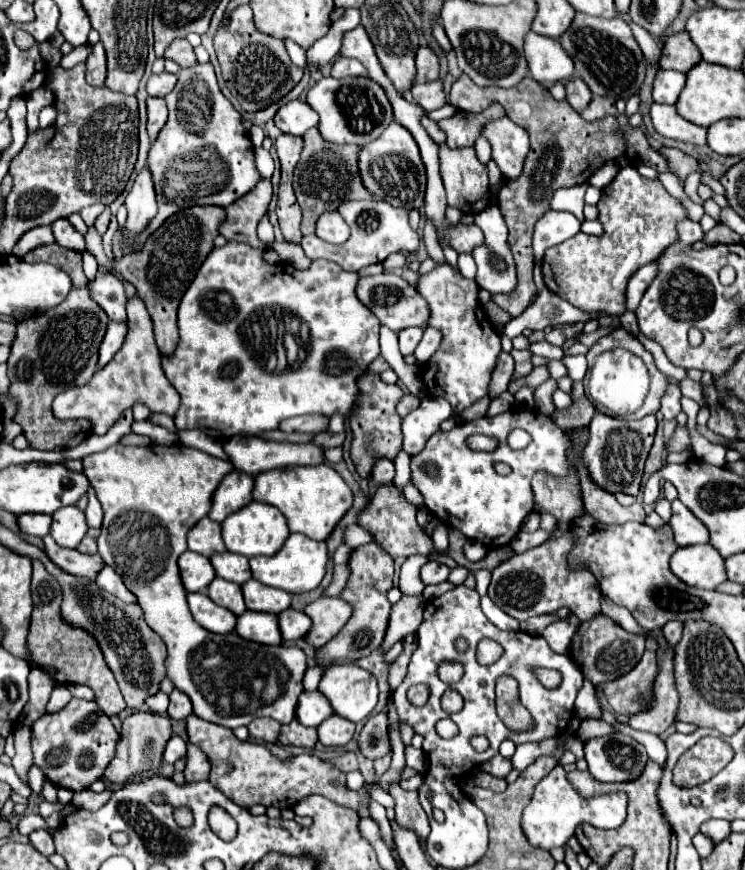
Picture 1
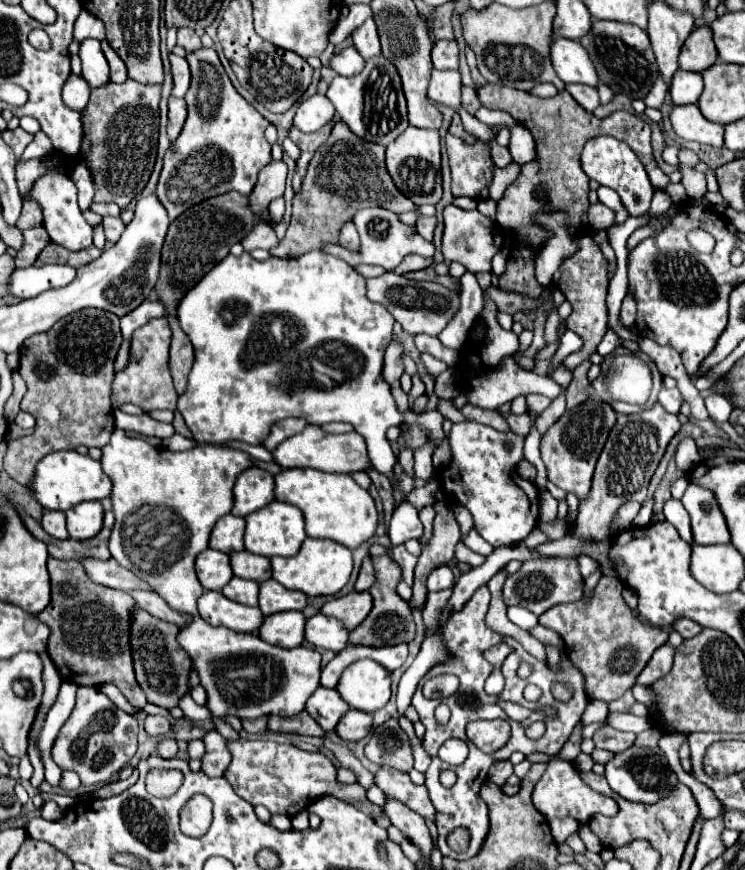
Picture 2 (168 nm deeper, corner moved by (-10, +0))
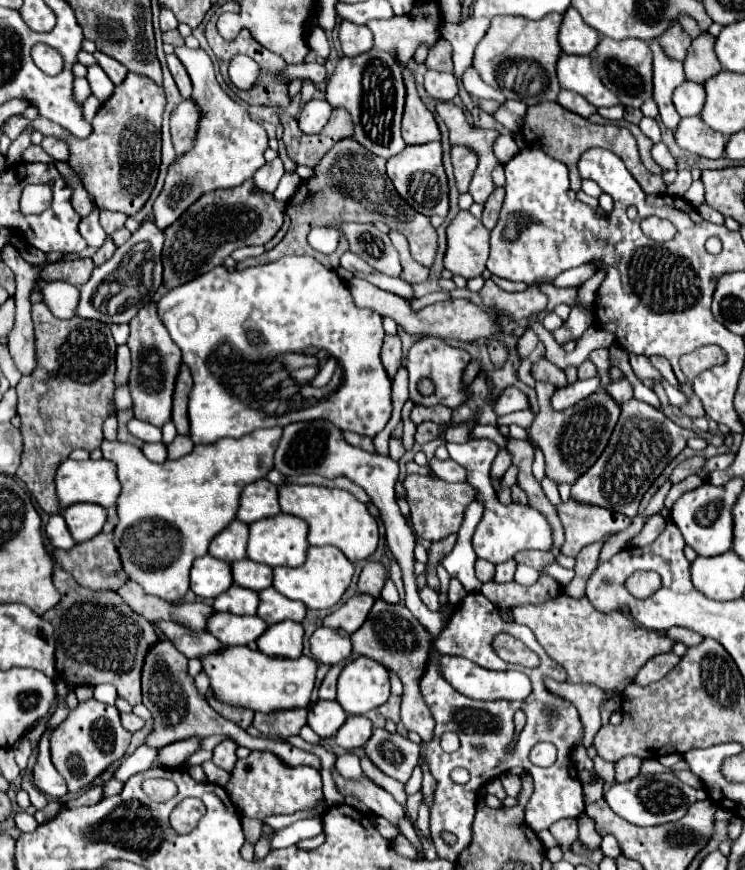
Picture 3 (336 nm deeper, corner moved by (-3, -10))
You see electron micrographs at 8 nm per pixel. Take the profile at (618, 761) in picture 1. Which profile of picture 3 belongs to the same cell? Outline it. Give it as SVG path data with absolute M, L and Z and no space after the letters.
M647 774L647 776L633 776L627 782L617 782L605 792L605 802L611 806L611 810L625 818L627 822L633 822L637 826L657 826L657 824L667 824L679 820L685 810L697 802L705 800L707 790L695 790L687 784L683 784L679 778L673 774Z

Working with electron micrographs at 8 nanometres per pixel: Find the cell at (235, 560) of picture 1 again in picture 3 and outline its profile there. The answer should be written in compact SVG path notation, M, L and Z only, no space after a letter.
M247 558L233 562L231 570L233 570L233 580L235 580L237 586L243 586L243 588L249 588L249 590L255 590L255 592L269 588L271 580L273 580L271 566L257 564L257 562L247 560Z

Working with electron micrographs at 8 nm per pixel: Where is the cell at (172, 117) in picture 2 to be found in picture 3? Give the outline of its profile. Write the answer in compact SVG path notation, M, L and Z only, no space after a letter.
M183 100L171 112L171 138L177 154L183 154L185 150L189 150L189 144L193 144L197 120L199 120L199 110L193 104L193 100Z

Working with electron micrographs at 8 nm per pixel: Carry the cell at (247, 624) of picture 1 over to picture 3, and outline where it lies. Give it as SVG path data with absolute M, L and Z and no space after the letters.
M279 622L265 630L261 638L257 638L257 646L267 656L279 658L299 658L303 652L303 626L299 622Z

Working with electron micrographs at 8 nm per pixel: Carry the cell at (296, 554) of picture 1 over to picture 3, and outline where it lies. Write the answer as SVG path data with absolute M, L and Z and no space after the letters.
M311 546L307 560L299 568L273 568L273 588L291 598L303 602L307 608L331 608L347 590L353 576L353 564L335 546Z

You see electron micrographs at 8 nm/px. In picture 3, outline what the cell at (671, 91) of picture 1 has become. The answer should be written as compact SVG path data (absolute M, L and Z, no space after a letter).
M683 82L673 92L673 104L679 116L697 116L705 102L705 88L697 82Z

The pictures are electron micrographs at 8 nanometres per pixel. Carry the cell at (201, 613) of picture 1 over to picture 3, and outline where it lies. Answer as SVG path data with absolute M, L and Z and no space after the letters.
M213 612L207 618L207 632L223 644L249 644L265 632L265 622L257 616L235 616L229 612Z

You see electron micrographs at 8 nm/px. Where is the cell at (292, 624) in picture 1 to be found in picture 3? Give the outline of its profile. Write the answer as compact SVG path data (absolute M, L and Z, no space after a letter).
M317 628L313 636L309 638L311 654L317 662L333 666L341 660L345 660L351 654L351 640L347 634L339 634L331 628Z

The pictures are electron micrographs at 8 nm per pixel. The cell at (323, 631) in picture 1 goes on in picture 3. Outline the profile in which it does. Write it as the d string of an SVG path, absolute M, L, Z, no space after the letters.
M355 594L353 598L349 598L339 610L327 614L323 618L323 626L327 628L335 628L335 630L343 630L347 634L353 634L361 628L361 624L365 622L371 606L373 606L375 598L367 596L367 594Z

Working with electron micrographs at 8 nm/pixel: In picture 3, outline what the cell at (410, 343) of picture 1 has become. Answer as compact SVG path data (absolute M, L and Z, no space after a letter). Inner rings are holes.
M419 338L413 348L409 350L407 356L407 370L409 370L409 396L415 404L423 404L423 406L433 406L433 404L443 404L447 408L455 408L459 404L463 404L467 400L467 388L461 384L461 376L465 366L469 364L469 354L461 348L455 348L439 338ZM429 378L435 384L435 392L433 394L421 394L417 390L419 380Z

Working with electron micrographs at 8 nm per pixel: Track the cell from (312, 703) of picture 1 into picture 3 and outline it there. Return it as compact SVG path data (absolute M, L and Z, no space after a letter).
M315 700L309 704L307 724L321 738L331 738L347 720L345 710L335 700Z

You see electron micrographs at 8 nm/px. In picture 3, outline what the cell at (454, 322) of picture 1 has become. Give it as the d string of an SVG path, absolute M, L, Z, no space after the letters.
M507 386L505 390L501 390L501 394L495 396L495 402L493 402L493 412L497 416L527 410L527 408L529 408L527 394L521 392L519 388L515 388L515 386Z

